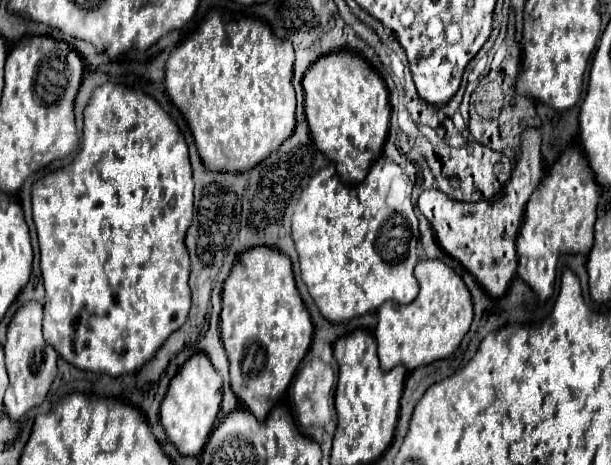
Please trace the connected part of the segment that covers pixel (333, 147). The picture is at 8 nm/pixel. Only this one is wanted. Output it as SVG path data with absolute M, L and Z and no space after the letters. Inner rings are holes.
M347 50L331 52L319 58L315 64L311 64L311 68L305 72L303 90L305 90L305 116L309 122L311 138L315 140L317 148L337 164L339 176L343 176L345 182L363 180L363 176L367 176L367 168L371 166L371 162L381 154L381 146L389 130L391 106L389 106L389 94L383 78L359 54Z

